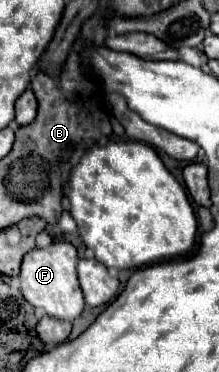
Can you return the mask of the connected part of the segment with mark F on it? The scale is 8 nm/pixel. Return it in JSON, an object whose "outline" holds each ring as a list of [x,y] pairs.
{"outline":[[[55,242],[49,248],[35,248],[29,252],[29,256],[23,258],[21,264],[21,292],[25,300],[33,306],[43,310],[47,316],[57,318],[57,320],[69,320],[73,322],[75,318],[81,316],[85,308],[83,292],[77,280],[77,250],[71,242]]]}

